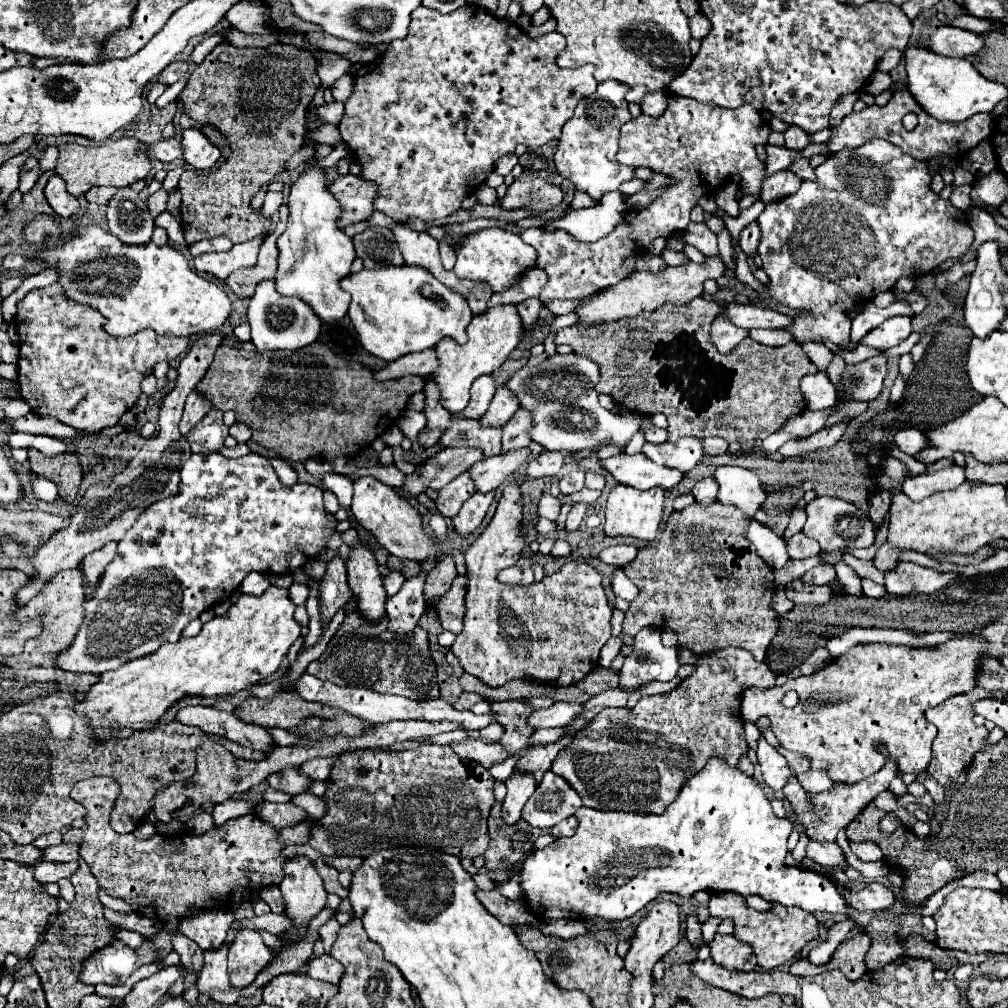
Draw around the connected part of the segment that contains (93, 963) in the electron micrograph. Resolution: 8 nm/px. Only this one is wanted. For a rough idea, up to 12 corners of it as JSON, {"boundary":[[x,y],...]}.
{"boundary":[[121,940],[83,962],[85,984],[121,984],[157,960],[153,940],[143,954]]}

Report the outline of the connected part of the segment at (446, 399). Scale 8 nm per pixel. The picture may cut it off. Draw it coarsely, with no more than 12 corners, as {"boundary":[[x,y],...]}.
{"boundary":[[517,308],[473,316],[467,344],[441,340],[429,378],[451,414],[521,340]]}

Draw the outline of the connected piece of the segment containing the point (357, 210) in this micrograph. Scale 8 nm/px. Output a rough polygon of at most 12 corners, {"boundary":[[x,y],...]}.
{"boundary":[[339,176],[327,188],[341,204],[337,226],[369,218],[375,184]]}

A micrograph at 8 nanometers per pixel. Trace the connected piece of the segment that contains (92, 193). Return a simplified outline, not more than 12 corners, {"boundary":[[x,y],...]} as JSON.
{"boundary":[[115,188],[89,190],[85,194],[87,202],[107,204],[115,192]]}

